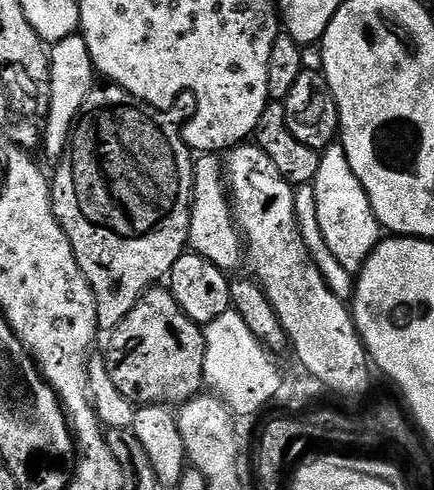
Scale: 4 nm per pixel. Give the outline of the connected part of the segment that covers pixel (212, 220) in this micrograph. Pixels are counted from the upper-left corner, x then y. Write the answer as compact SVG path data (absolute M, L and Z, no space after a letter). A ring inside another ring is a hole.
M203 154L196 159L188 245L194 255L213 262L226 272L234 271L232 269L241 260L243 244L231 211L223 164L215 154Z

